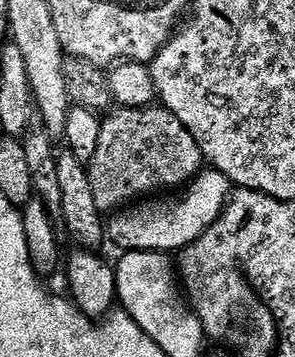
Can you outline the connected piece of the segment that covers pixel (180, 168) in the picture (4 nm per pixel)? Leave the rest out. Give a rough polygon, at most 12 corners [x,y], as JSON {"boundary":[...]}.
{"boundary":[[173,112],[102,118],[88,169],[110,216],[185,187],[204,159]]}

